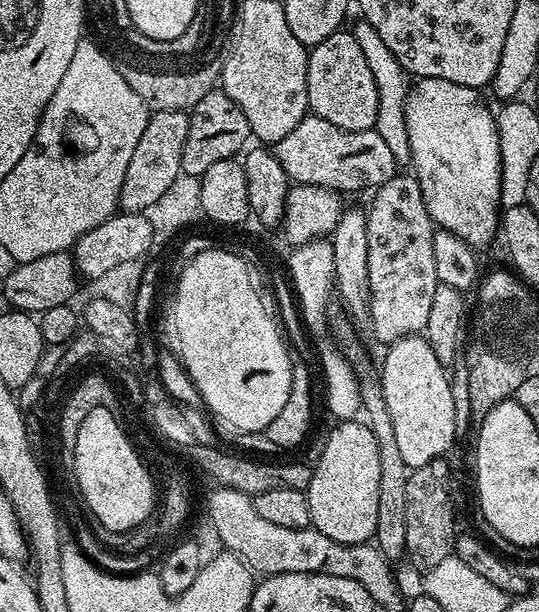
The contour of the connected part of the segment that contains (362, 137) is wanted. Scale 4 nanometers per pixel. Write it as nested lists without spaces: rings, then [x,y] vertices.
[[[313,113],[301,120],[290,136],[282,136],[274,149],[289,179],[301,186],[325,186],[337,192],[372,192],[398,173],[398,163],[389,145],[375,128],[343,130],[338,128],[338,124],[330,124],[330,120],[322,120]]]

